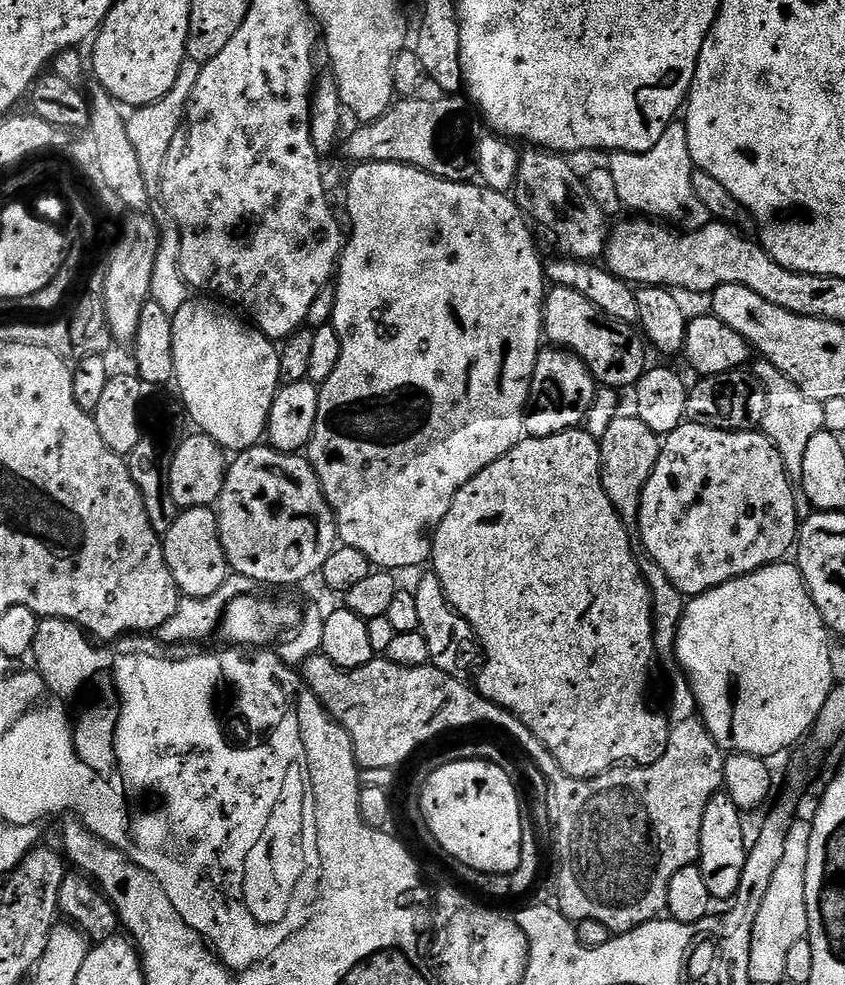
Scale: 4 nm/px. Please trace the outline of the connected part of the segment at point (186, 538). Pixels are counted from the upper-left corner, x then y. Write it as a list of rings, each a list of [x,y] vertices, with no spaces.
[[[211,507],[190,508],[181,511],[176,517],[174,526],[163,533],[164,557],[176,579],[181,593],[194,598],[214,594],[228,575],[224,558],[224,547],[220,541],[218,516]]]

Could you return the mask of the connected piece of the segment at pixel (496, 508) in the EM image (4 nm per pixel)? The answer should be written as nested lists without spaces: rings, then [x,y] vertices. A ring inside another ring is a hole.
[[[573,430],[570,432],[559,432],[546,438],[521,439],[520,443],[515,444],[502,458],[498,458],[490,466],[483,468],[474,479],[466,482],[466,486],[462,486],[462,490],[458,490],[458,494],[446,514],[446,518],[442,518],[442,522],[436,527],[432,538],[431,571],[435,572],[437,578],[442,582],[442,590],[446,594],[450,606],[454,606],[456,613],[462,618],[466,618],[466,622],[470,622],[479,647],[482,649],[483,660],[485,656],[484,669],[481,670],[480,677],[478,677],[478,672],[478,675],[475,677],[475,680],[477,680],[474,680],[476,691],[490,703],[504,708],[511,716],[517,716],[536,735],[537,740],[548,747],[550,754],[554,754],[554,758],[558,762],[560,769],[564,771],[564,775],[573,776],[576,780],[589,780],[595,776],[602,775],[603,772],[611,772],[617,766],[653,764],[662,758],[662,754],[666,754],[666,746],[668,745],[669,723],[667,715],[660,713],[659,716],[654,709],[648,708],[647,702],[644,701],[644,691],[648,688],[648,671],[652,668],[652,660],[655,661],[657,659],[656,623],[652,620],[652,591],[644,577],[641,561],[639,559],[636,561],[636,552],[632,549],[632,540],[628,537],[628,532],[630,532],[629,525],[624,523],[624,517],[618,514],[614,502],[610,502],[610,498],[602,486],[602,478],[600,477],[600,441],[595,440],[587,430]]]

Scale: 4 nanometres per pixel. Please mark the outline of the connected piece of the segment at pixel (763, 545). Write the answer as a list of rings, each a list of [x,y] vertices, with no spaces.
[[[687,422],[679,424],[677,428],[663,437],[660,457],[650,474],[650,482],[646,482],[646,490],[640,499],[638,529],[640,528],[640,540],[644,543],[645,550],[648,551],[647,559],[654,561],[664,571],[666,578],[670,578],[670,582],[674,582],[674,586],[685,598],[700,596],[712,588],[756,572],[759,568],[765,568],[767,564],[779,564],[787,557],[784,556],[787,552],[789,555],[793,551],[798,539],[798,517],[794,502],[796,491],[794,485],[788,481],[788,471],[782,462],[782,454],[778,454],[774,442],[770,442],[770,438],[765,436],[763,431],[727,432]]]

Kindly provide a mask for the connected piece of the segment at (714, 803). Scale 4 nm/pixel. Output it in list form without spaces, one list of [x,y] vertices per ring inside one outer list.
[[[721,790],[710,798],[706,814],[702,814],[702,838],[700,839],[700,858],[698,867],[706,881],[706,890],[710,890],[713,901],[731,901],[740,889],[742,870],[746,866],[749,845],[744,844],[745,817],[734,806],[734,798]]]

